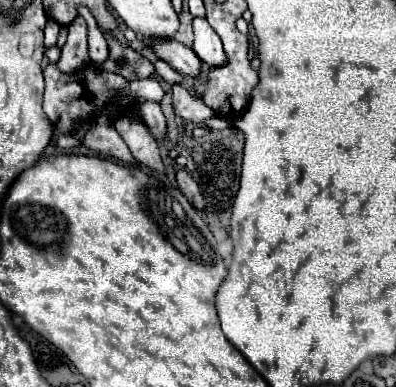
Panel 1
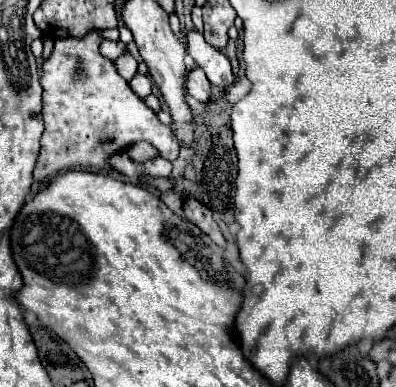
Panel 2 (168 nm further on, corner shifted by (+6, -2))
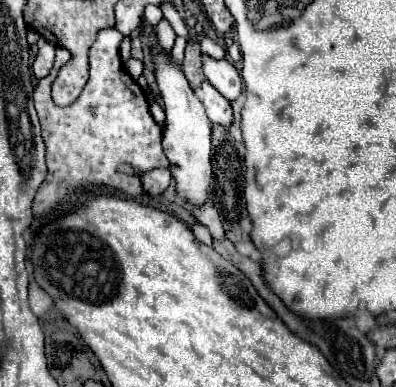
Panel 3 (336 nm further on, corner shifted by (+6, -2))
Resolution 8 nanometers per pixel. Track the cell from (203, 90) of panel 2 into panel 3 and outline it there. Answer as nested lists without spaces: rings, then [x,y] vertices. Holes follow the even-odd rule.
[[[204,80],[202,82],[202,92],[204,92],[204,108],[206,108],[206,116],[222,126],[228,126],[232,122],[232,108],[230,102],[226,98],[220,98],[220,94],[216,94],[216,88]]]

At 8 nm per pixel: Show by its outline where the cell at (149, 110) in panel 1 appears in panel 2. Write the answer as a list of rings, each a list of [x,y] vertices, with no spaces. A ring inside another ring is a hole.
[[[92,30],[86,38],[60,38],[54,44],[52,56],[42,66],[42,114],[44,114],[44,134],[42,150],[34,170],[36,182],[50,180],[62,170],[76,166],[112,170],[108,164],[110,156],[128,150],[136,142],[150,142],[162,158],[174,162],[178,156],[178,142],[170,130],[164,126],[156,114],[140,100],[130,84],[118,74],[112,60],[100,54],[102,42],[100,30]],[[78,68],[84,68],[84,76],[76,76]]]

